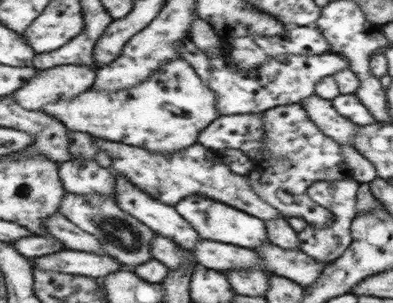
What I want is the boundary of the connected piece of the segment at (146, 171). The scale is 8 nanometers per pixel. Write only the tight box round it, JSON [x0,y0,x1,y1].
[93,137,283,221]

